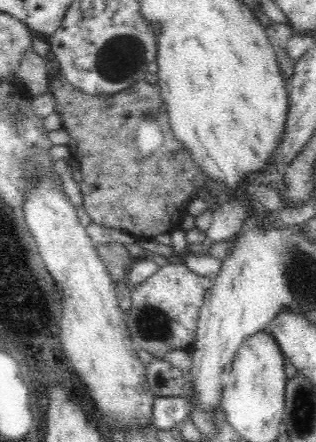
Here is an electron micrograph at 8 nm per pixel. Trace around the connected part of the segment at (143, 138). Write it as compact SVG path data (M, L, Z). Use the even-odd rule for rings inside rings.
M55 66L49 77L48 88L53 95L55 112L61 118L62 127L70 134L67 146L71 156L79 163L78 180L83 194L83 204L91 222L109 227L117 234L131 233L135 238L145 239L179 229L188 202L202 193L201 186L207 176L198 166L195 166L188 150L175 138L159 85L147 83L145 80L135 82L129 88L112 96L103 96L105 98L105 106L103 106L103 100L99 100L99 96L97 98L93 98L93 95L87 96L87 93L73 86ZM87 138L89 140L101 138L103 156L97 156L99 154L97 144L87 144L87 148L91 146L89 152L79 150L82 141L86 141Z

